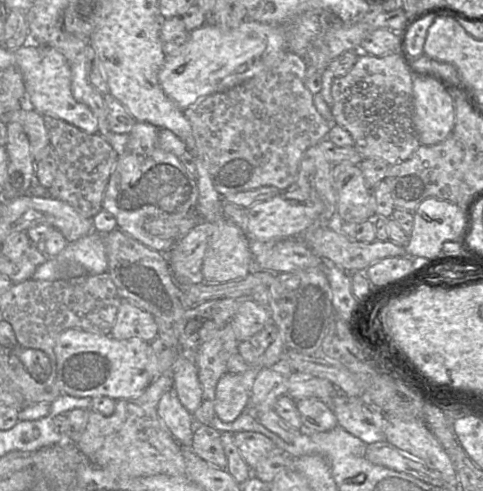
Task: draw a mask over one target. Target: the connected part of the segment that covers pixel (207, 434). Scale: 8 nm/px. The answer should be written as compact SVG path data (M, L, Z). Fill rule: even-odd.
M194 421L194 431L192 436L192 442L190 448L194 453L205 460L206 462L212 464L215 467L226 469L227 468L227 457L225 455L222 441L221 432L206 425L196 425Z

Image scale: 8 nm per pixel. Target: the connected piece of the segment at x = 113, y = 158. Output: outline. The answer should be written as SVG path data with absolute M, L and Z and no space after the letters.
M43 117L49 145L54 149L57 161L56 176L49 193L70 204L81 216L92 219L102 210L104 193L119 156L103 136L87 134L60 119Z

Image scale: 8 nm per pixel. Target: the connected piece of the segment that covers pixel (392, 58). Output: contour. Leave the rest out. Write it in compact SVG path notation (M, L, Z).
M359 50L352 69L345 76L334 78L331 94L331 111L336 124L351 134L354 148L364 158L380 158L388 165L394 165L408 159L422 145L413 124L413 76L397 51L374 56Z

